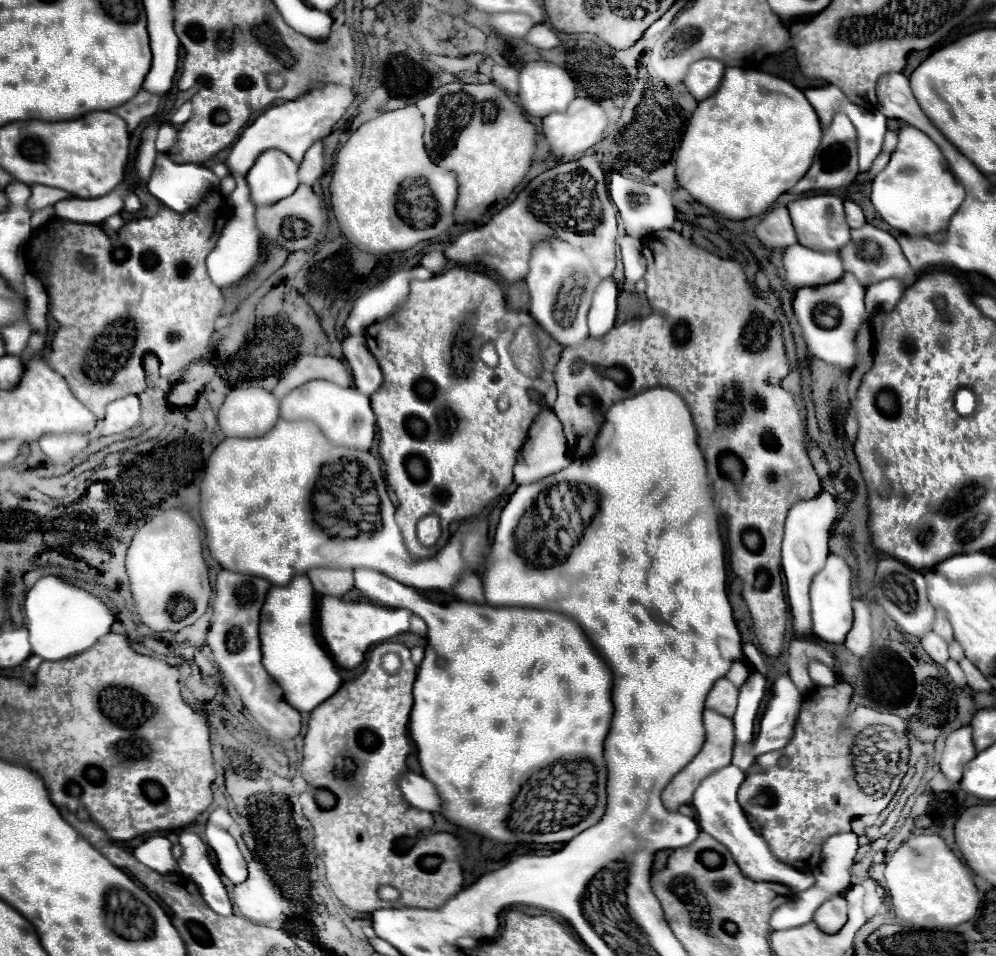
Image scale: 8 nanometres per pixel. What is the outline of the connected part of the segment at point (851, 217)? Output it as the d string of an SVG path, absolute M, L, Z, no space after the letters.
M844 202L844 208L846 208L846 220L850 224L850 228L860 228L864 226L864 214L862 214L862 208L854 202Z

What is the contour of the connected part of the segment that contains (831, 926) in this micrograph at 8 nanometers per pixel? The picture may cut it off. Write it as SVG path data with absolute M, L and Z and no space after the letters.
M832 896L830 900L826 900L814 914L816 918L816 924L832 934L832 932L838 932L844 924L846 924L846 900L844 896Z

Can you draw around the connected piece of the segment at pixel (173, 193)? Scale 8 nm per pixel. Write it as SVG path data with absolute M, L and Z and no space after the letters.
M166 154L156 156L156 164L154 164L152 176L148 180L150 194L156 196L162 204L166 204L168 208L172 208L176 212L188 212L188 210L196 208L202 202L202 198L212 188L218 188L218 186L220 186L220 180L206 166L200 166L200 164L176 164Z

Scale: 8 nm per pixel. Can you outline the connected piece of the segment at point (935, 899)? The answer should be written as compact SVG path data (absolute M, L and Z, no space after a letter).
M914 836L908 842L904 842L890 858L886 864L886 888L894 906L894 912L900 920L912 922L918 928L950 928L958 926L962 922L968 922L970 918L976 916L978 906L980 906L980 896L972 880L972 870L944 844L940 836Z

